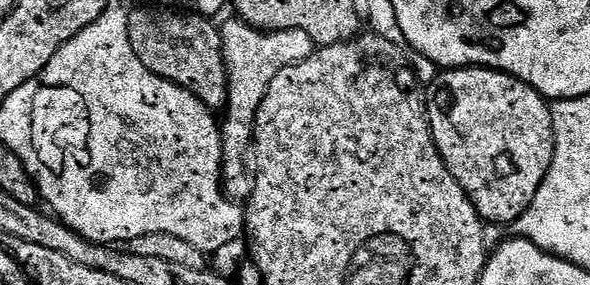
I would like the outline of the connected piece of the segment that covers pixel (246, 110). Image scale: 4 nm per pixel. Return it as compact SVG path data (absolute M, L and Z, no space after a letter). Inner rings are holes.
M231 18L226 25L221 25L220 31L222 33L222 53L224 54L224 62L226 63L226 73L228 74L228 102L224 109L224 115L220 120L220 131L222 133L222 190L226 193L227 198L235 202L249 201L250 195L254 193L254 176L246 169L246 160L248 164L248 157L252 152L252 145L254 143L254 123L258 117L260 106L264 102L264 98L268 94L268 86L272 86L272 81L275 80L276 74L280 74L280 70L288 70L288 66L296 66L303 64L308 58L312 58L312 54L316 51L316 45L312 38L308 38L308 34L304 34L304 30L280 30L279 32L263 32L260 28L254 28L250 24L244 23L243 20Z

